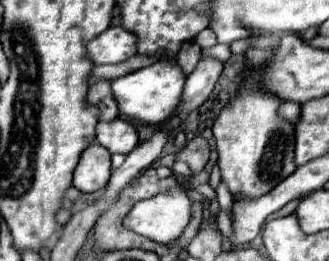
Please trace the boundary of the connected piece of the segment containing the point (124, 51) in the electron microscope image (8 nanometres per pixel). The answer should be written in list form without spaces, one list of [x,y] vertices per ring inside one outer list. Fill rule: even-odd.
[[[109,27],[87,43],[87,51],[87,57],[95,65],[121,63],[137,55],[137,35],[129,33],[125,27]]]

